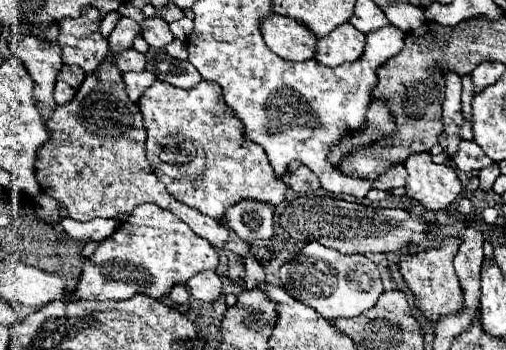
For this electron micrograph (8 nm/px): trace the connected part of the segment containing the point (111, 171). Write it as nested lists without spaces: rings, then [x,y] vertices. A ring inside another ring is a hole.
[[[119,18],[107,38],[111,50],[109,56],[93,74],[85,76],[71,104],[55,108],[47,122],[49,140],[39,148],[35,162],[37,182],[45,194],[67,208],[73,220],[85,222],[93,218],[115,218],[121,212],[131,212],[143,202],[153,202],[171,210],[211,246],[227,248],[229,230],[217,220],[175,200],[165,184],[159,182],[145,158],[143,116],[137,104],[129,100],[121,72],[115,66],[115,56],[131,48],[135,36],[139,36],[139,24],[131,18]]]

